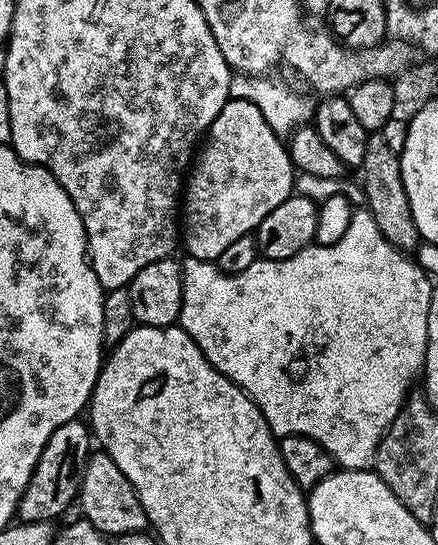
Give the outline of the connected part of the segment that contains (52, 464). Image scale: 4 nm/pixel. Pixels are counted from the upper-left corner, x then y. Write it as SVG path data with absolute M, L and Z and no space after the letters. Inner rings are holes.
M81 419L64 422L48 438L36 466L32 470L32 478L28 478L28 486L24 486L24 494L18 503L17 519L23 524L32 522L57 521L61 512L66 512L77 501L82 486L82 472L86 469L86 459L92 451L92 433Z

